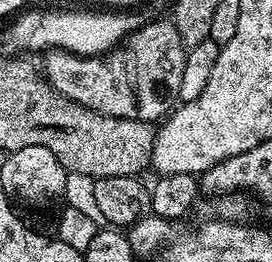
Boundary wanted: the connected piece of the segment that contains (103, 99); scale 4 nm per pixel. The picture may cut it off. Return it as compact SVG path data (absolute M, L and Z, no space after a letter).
M151 18L106 55L78 56L77 53L48 51L42 57L44 60L43 68L41 64L41 72L55 92L60 92L65 98L89 110L97 110L113 118L159 122L176 107L179 100L181 73L185 70L187 49L187 45L181 42L181 34L177 34L177 26L174 22L170 19L153 20Z

